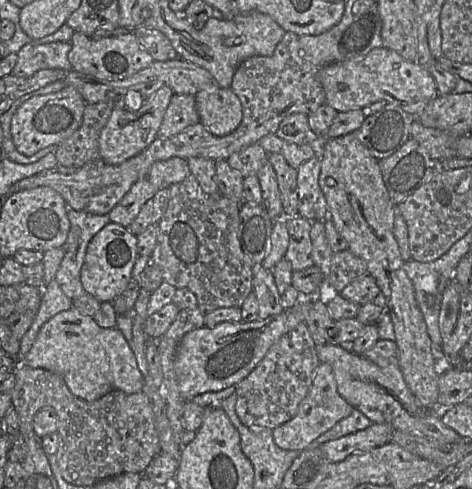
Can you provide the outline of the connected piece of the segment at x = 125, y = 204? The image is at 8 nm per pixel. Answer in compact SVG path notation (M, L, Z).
M144 177L135 182L129 191L108 213L111 222L128 228L142 206L159 190Z

